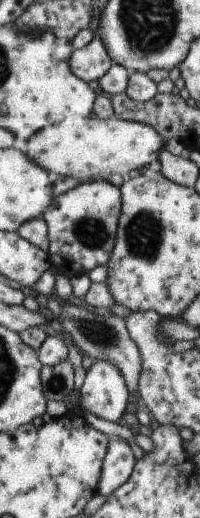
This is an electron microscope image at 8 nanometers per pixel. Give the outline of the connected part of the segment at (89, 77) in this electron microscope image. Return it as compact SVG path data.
M98 36L81 49L74 49L69 59L71 72L85 82L99 80L113 63Z

